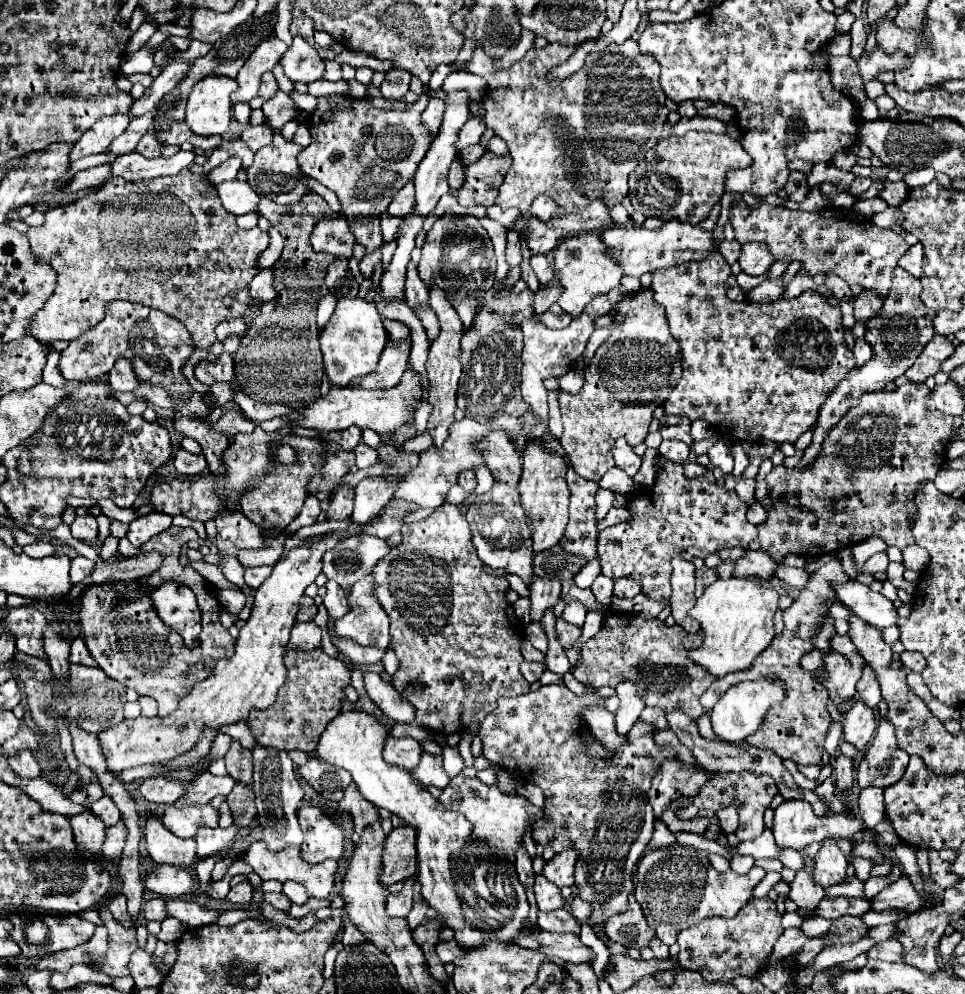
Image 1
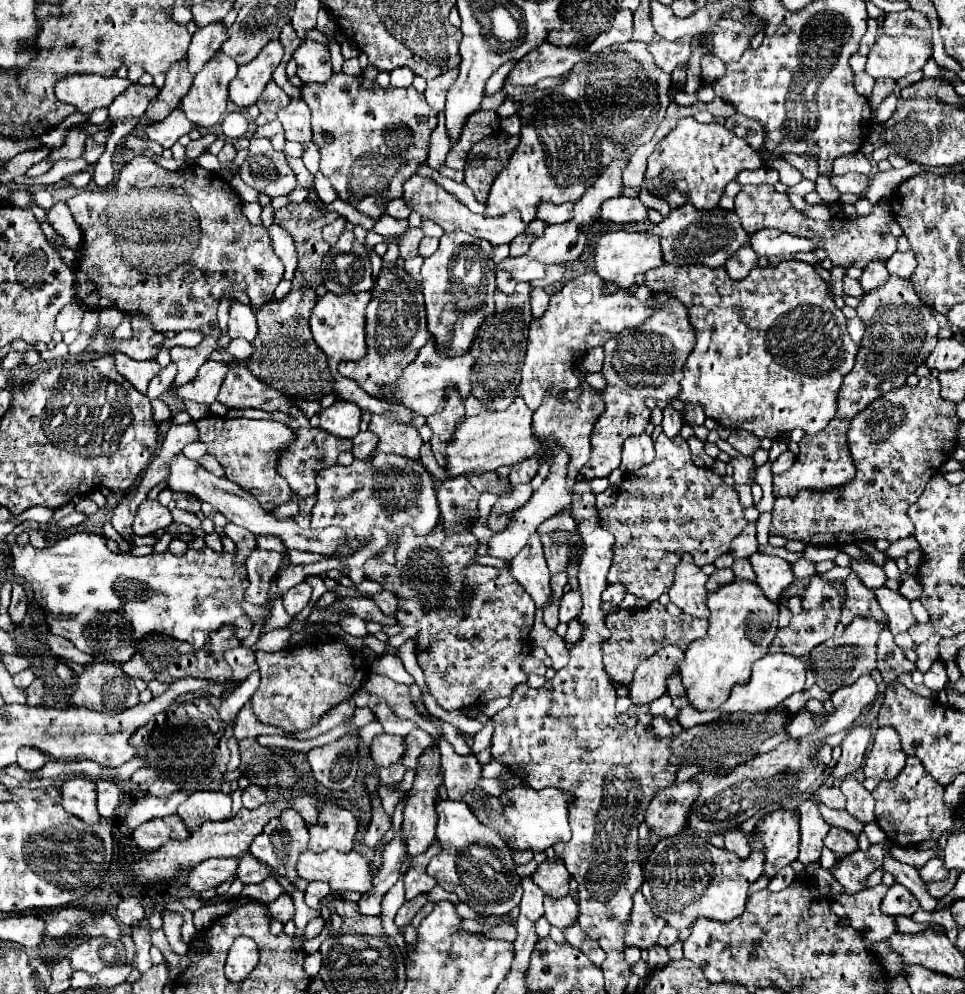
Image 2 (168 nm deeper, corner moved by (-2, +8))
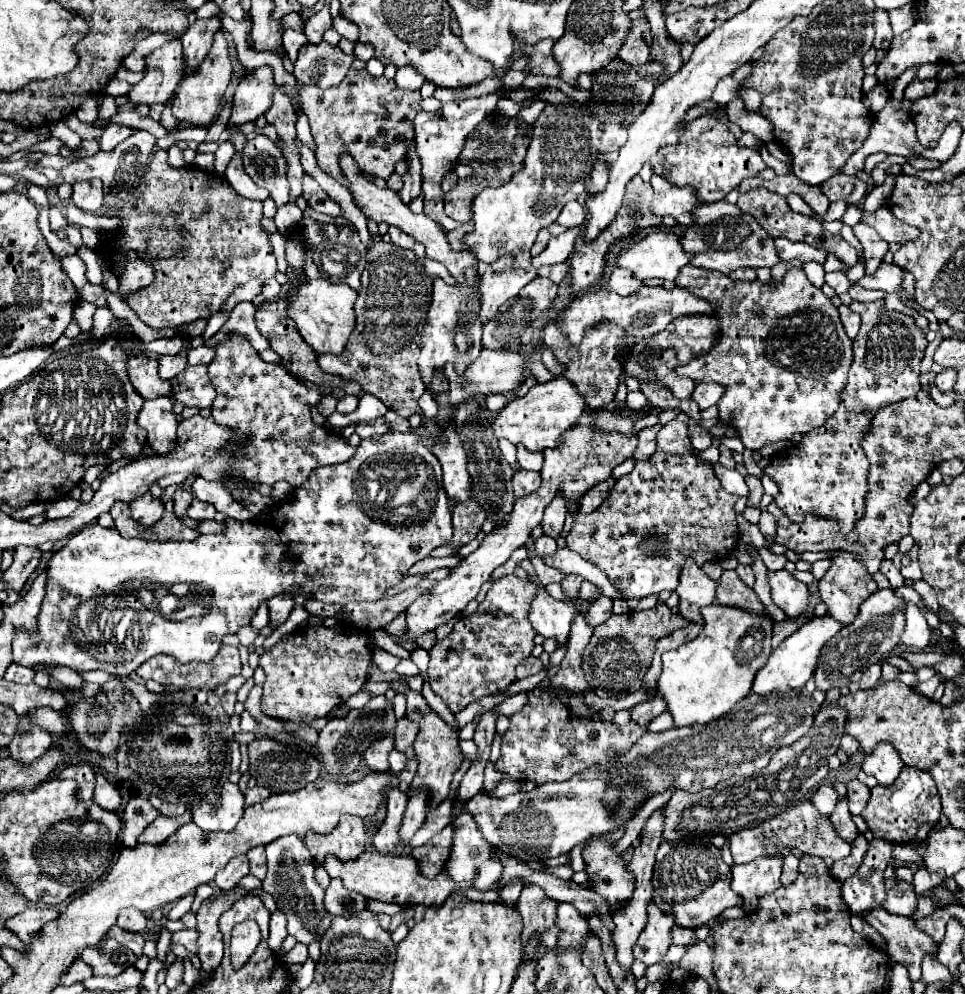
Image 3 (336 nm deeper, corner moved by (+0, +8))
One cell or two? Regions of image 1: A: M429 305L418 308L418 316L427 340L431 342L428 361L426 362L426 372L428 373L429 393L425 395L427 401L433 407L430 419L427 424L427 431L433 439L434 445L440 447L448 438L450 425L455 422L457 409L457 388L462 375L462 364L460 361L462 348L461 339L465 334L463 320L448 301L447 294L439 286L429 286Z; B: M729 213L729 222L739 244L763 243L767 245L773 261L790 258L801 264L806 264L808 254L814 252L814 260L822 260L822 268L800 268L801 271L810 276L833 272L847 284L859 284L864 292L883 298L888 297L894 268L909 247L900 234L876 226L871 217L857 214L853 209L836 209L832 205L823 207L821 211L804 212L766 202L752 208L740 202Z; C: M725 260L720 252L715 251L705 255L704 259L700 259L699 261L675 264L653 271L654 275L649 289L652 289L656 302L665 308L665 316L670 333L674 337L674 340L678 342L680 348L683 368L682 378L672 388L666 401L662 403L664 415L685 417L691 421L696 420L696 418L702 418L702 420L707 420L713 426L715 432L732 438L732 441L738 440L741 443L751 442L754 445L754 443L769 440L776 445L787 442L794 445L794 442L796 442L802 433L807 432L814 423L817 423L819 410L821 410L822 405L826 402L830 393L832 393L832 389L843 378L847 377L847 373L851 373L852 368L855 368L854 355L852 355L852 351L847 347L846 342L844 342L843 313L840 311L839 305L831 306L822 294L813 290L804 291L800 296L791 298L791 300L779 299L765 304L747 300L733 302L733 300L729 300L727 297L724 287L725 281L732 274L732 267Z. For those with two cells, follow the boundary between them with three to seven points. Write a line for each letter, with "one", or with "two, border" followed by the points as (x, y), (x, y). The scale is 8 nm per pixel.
A: two, border (429, 305), (438, 320), (439, 326), (439, 333), (430, 341)
B: one
C: one

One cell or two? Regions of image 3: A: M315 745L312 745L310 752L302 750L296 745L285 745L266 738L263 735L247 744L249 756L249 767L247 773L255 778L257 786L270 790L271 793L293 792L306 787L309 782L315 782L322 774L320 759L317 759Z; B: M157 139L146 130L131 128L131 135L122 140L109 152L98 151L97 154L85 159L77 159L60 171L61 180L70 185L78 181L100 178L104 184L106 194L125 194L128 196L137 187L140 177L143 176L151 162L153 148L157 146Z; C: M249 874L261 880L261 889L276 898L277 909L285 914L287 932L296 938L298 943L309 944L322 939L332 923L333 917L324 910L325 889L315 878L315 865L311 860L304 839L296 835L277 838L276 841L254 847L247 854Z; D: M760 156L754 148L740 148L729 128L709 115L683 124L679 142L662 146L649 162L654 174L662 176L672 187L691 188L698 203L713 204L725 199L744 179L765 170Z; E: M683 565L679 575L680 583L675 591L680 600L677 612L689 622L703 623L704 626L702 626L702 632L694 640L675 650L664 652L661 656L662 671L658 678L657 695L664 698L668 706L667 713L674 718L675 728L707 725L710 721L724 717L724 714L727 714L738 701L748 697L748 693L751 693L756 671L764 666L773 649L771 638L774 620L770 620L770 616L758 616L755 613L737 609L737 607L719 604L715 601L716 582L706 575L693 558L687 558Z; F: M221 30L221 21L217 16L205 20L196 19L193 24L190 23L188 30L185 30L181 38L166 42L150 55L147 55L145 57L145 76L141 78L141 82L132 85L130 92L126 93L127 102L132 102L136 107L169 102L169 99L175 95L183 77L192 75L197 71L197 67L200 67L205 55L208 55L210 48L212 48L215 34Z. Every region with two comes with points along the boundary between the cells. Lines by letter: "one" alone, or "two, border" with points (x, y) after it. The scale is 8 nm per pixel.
A: one
B: one
C: two, border (263, 847), (266, 856), (266, 872), (261, 881)
D: one
E: two, border (715, 601), (709, 603), (700, 611), (703, 622)
F: two, border (179, 39), (182, 46), (182, 73), (184, 75)

